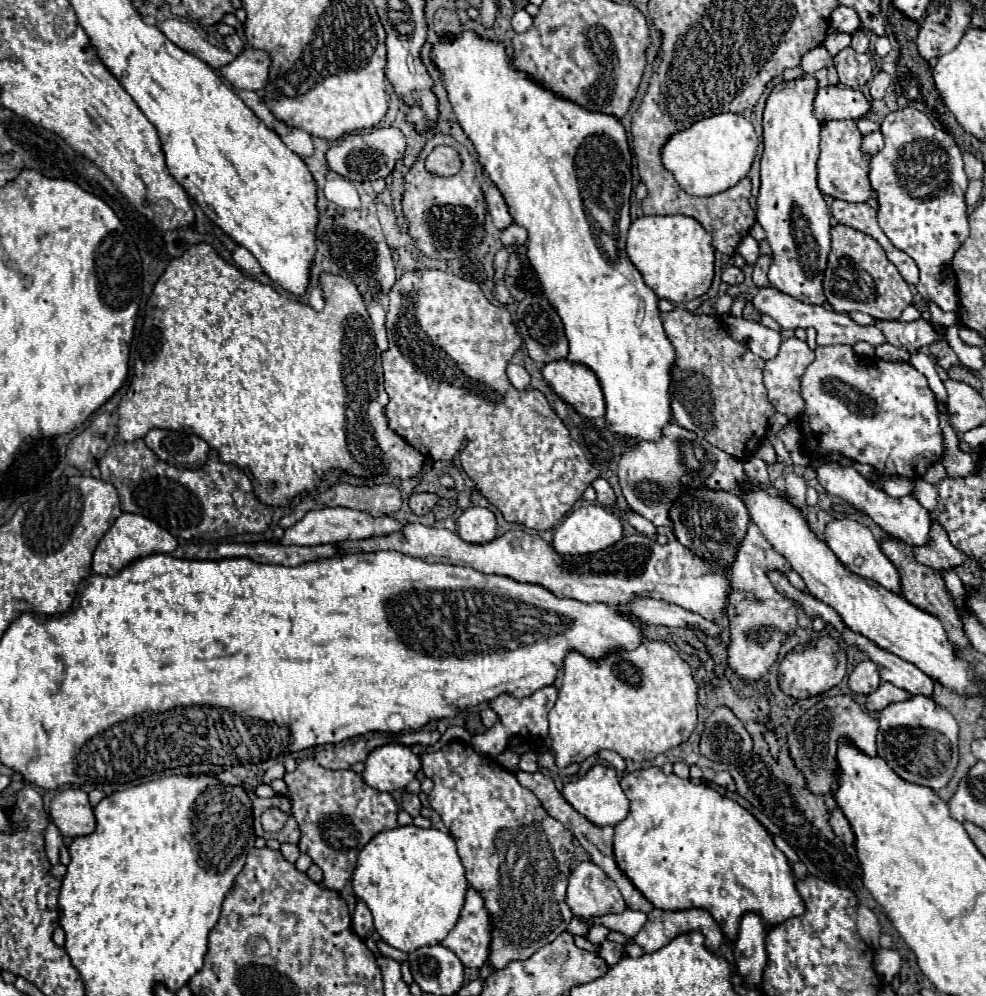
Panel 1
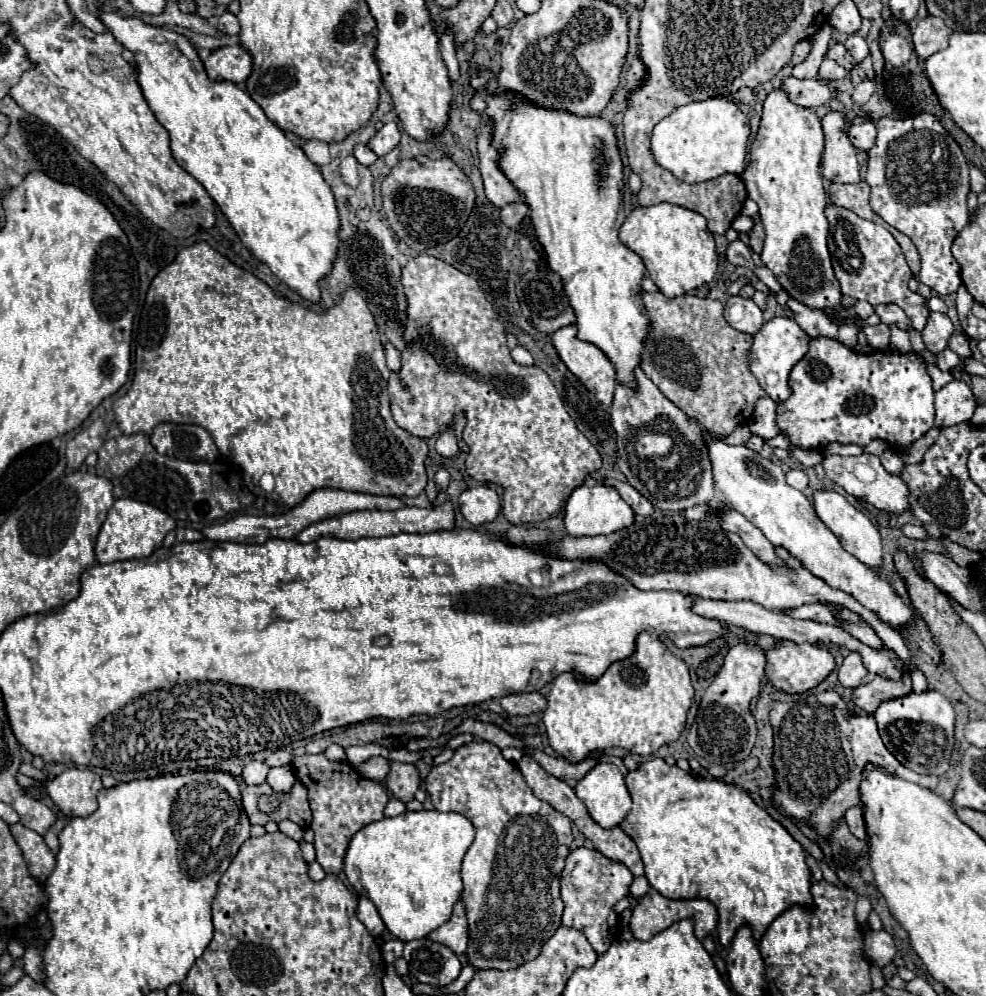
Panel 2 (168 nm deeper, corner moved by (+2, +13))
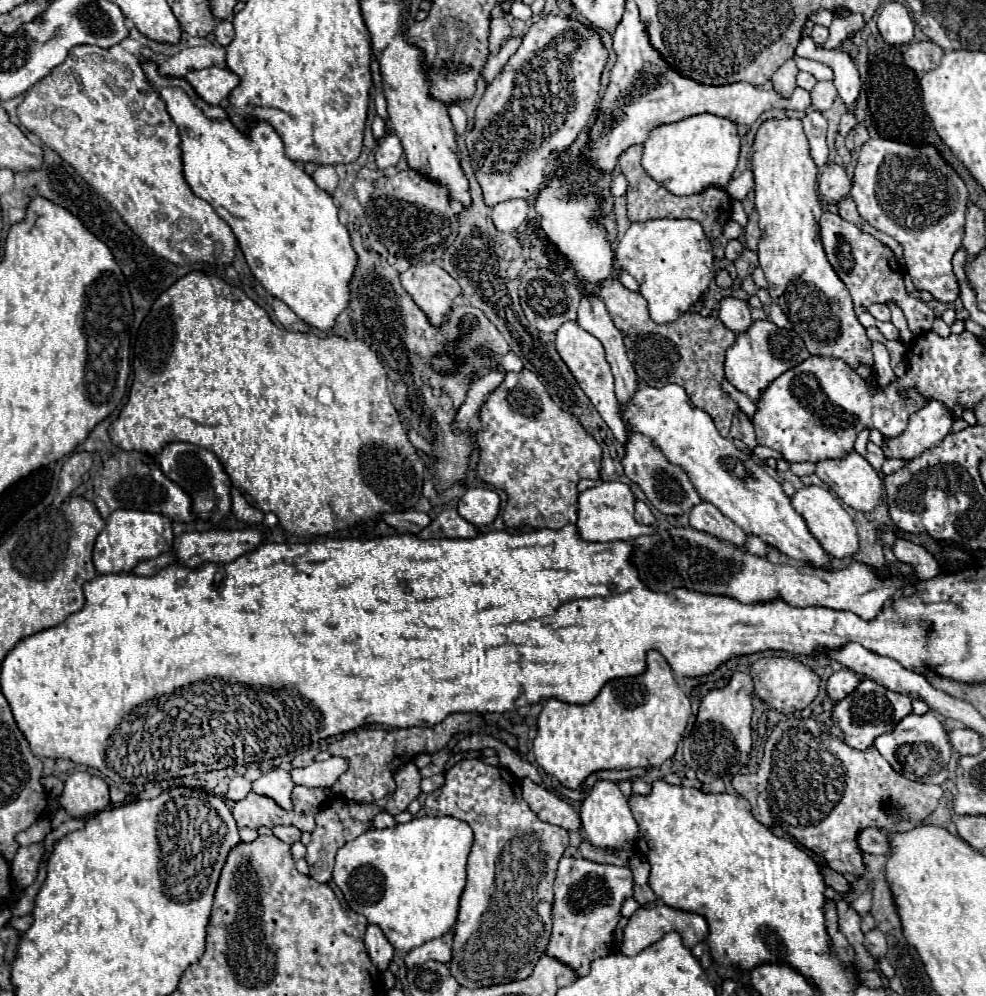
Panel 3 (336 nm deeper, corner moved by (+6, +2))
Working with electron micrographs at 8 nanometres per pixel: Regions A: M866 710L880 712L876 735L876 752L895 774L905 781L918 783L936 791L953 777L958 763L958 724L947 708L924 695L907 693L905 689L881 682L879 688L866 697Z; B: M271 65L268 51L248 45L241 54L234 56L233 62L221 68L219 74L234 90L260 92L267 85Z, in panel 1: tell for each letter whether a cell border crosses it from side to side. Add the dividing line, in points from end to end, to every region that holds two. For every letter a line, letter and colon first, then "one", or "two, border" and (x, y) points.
A: two, border (911, 697), (891, 702), (879, 711)
B: one

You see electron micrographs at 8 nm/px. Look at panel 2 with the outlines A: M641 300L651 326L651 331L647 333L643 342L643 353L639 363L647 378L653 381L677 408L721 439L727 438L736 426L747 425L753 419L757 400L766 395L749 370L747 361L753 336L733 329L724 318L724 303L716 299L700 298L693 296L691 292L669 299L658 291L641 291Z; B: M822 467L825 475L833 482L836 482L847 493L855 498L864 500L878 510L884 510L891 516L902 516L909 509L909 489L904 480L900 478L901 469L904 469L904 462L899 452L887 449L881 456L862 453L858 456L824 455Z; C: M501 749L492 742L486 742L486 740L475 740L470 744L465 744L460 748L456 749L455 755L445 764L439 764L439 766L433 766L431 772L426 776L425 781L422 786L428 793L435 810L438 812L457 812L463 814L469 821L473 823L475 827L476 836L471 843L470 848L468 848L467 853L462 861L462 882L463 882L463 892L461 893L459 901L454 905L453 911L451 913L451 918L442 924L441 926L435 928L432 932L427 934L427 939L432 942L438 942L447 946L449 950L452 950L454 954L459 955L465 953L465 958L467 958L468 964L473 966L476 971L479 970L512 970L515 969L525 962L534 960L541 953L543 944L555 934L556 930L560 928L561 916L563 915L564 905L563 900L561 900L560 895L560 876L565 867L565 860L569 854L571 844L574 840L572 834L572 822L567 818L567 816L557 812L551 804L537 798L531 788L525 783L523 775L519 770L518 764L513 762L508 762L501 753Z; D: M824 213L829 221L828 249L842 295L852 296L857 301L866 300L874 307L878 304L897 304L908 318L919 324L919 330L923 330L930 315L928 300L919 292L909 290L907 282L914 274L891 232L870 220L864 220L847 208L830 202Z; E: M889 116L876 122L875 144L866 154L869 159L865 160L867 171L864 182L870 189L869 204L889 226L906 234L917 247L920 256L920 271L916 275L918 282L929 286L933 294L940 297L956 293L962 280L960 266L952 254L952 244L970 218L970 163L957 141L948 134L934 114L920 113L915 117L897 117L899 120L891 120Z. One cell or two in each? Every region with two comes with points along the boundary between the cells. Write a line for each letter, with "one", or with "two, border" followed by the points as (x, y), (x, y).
A: one
B: two, border (880, 457), (880, 464), (887, 471), (899, 475)
C: two, border (460, 898), (464, 906), (467, 924), (467, 942), (464, 952)
D: one
E: one

